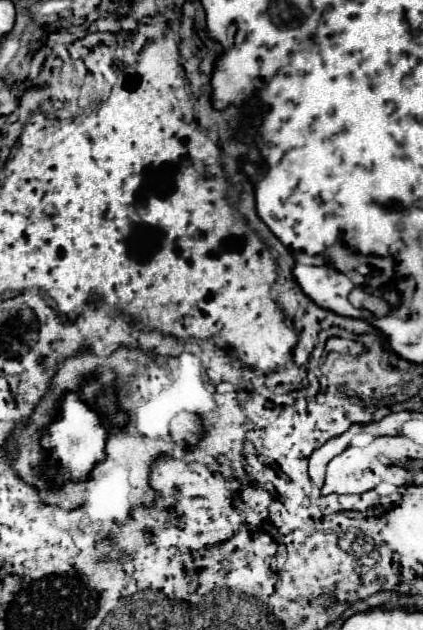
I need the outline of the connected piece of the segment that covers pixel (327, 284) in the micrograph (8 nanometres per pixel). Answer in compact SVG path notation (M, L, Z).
M331 263L297 265L293 269L293 275L301 283L301 289L319 307L331 309L339 315L359 317L359 309L355 309L347 299L347 295L353 289L353 283L343 273L337 273L337 269Z

